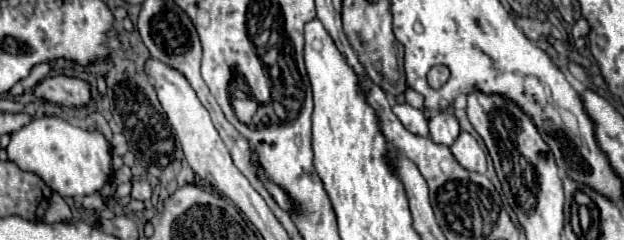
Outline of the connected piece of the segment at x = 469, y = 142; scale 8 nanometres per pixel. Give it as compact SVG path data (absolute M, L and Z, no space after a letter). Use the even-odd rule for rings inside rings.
M469 132L459 134L459 138L451 146L451 152L453 152L453 156L457 158L457 162L463 168L485 174L485 170L487 170L487 154L481 148L481 144Z

